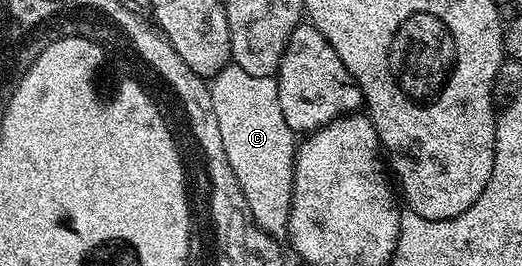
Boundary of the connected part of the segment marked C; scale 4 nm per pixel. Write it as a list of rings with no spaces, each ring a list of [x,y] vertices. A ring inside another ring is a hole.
[[[231,62],[209,81],[209,88],[216,122],[220,122],[220,138],[224,138],[224,154],[232,162],[236,182],[244,190],[250,213],[264,231],[275,238],[281,237],[290,222],[296,136],[284,122],[277,79],[248,74],[248,70]]]

